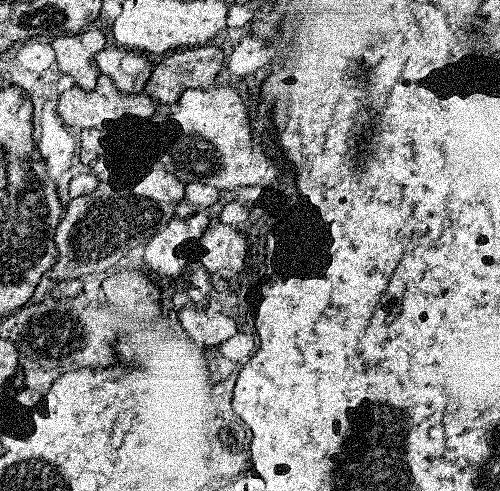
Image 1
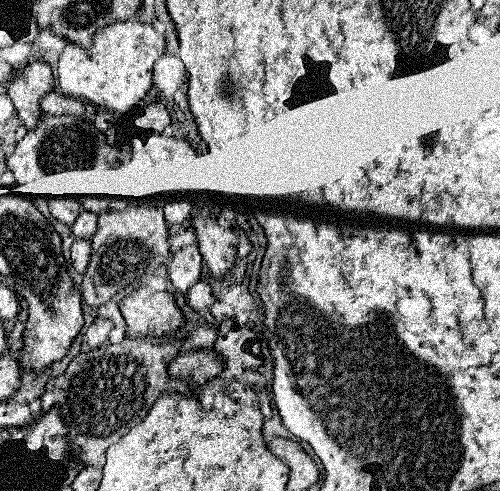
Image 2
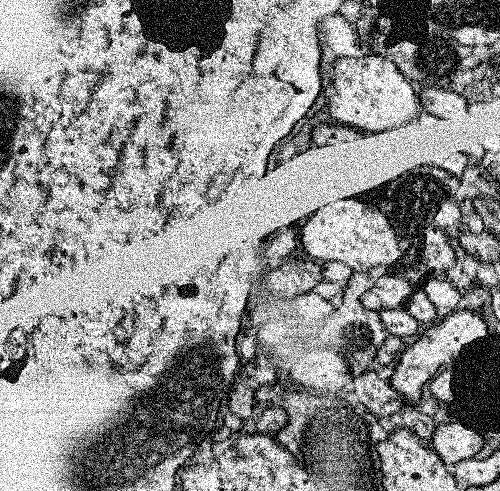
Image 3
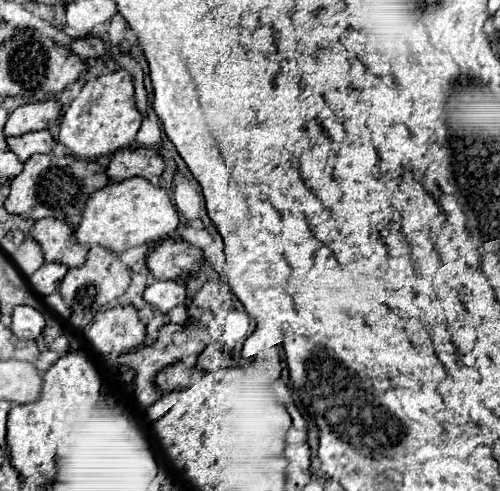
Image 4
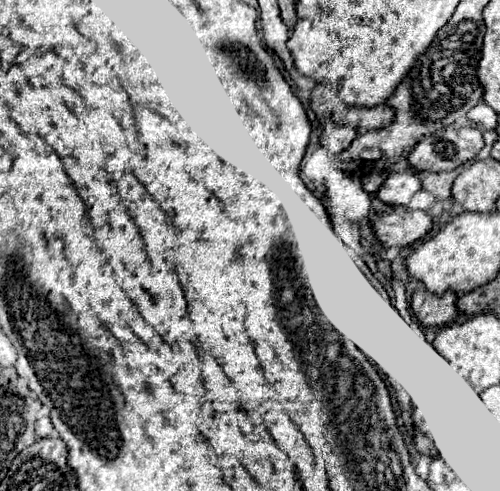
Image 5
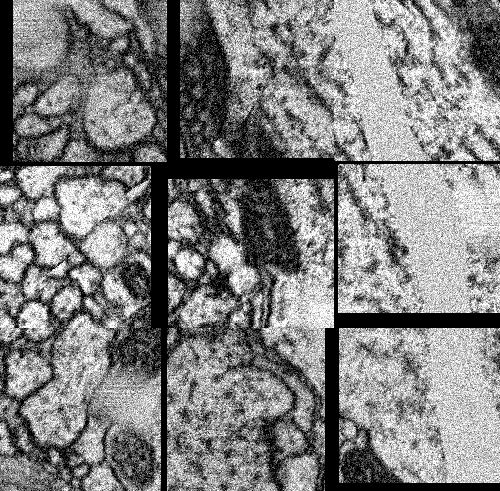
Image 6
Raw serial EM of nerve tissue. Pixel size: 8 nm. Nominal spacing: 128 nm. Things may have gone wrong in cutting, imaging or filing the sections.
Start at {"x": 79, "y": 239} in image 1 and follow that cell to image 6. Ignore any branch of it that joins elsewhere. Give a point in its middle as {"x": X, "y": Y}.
{"x": 107, "y": 246}

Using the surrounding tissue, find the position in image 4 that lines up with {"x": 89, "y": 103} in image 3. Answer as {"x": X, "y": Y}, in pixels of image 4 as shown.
{"x": 387, "y": 134}

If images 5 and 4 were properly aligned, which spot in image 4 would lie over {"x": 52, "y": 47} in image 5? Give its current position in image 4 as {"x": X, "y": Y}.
{"x": 499, "y": 463}

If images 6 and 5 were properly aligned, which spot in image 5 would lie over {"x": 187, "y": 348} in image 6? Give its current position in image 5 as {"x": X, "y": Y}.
{"x": 381, "y": 99}

